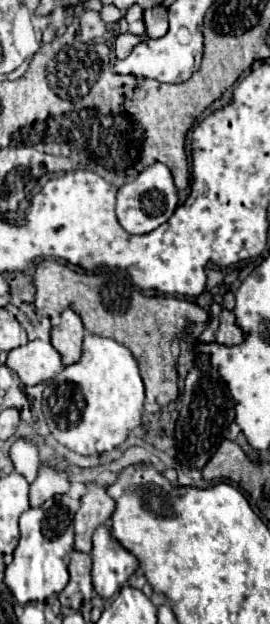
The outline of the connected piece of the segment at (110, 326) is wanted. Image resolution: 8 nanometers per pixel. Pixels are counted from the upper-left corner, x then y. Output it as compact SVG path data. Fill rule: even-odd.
M42 260L34 274L36 312L54 316L68 306L82 318L90 334L108 336L130 348L146 386L146 410L150 406L160 410L178 398L176 362L172 356L174 338L184 332L188 322L208 322L208 312L192 302L174 296L144 296L132 282L126 270L100 268L96 272L76 272L56 260Z

